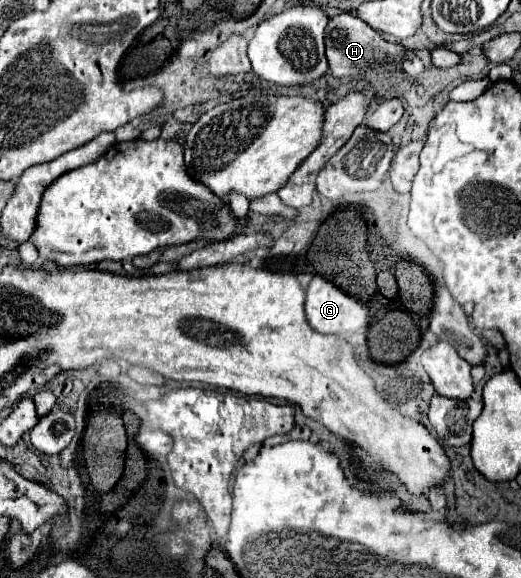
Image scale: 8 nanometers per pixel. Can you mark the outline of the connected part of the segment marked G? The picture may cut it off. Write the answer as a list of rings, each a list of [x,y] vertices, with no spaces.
[[[313,277],[305,299],[307,321],[325,335],[345,337],[367,327],[367,309],[323,277]]]

